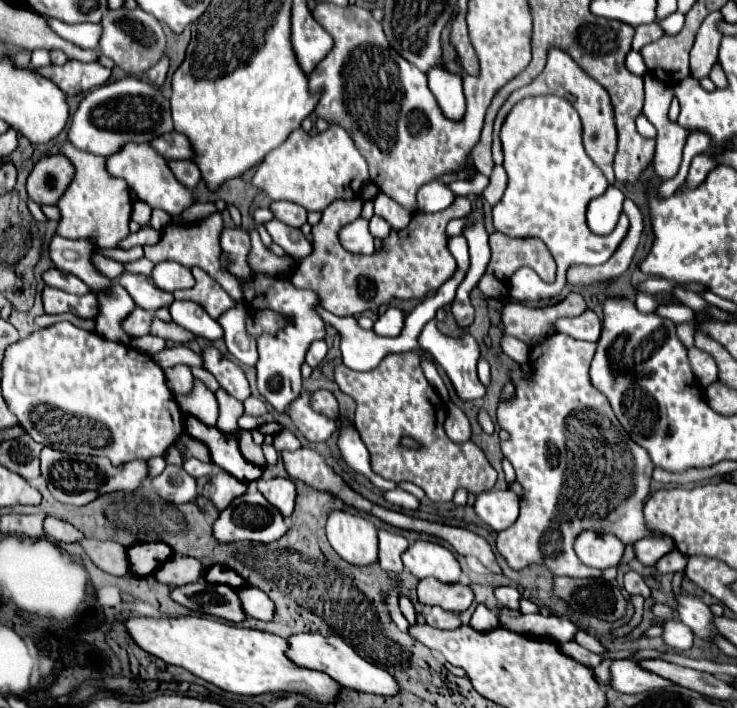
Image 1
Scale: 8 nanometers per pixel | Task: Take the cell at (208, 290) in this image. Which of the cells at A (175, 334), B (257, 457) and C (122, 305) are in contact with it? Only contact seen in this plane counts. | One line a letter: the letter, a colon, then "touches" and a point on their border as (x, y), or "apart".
A: apart
B: apart
C: apart

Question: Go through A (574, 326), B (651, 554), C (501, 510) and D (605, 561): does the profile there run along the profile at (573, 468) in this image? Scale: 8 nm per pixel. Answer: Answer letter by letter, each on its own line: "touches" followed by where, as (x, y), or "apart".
A: touches (576, 338)
B: touches (648, 537)
C: touches (515, 519)
D: touches (596, 533)

